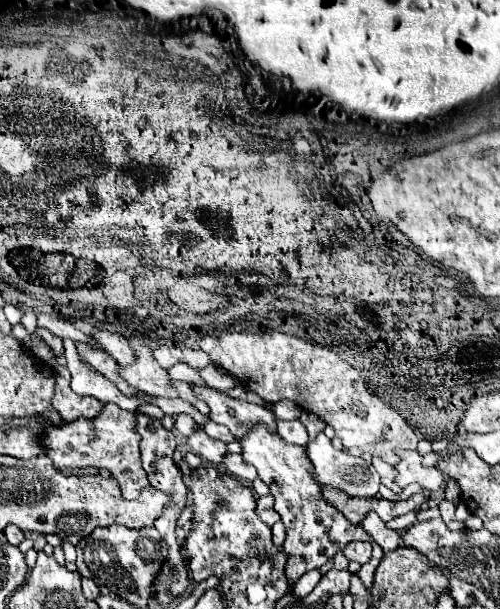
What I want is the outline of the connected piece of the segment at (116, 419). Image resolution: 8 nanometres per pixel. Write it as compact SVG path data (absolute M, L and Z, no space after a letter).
M104 404L102 414L98 414L98 418L80 418L70 424L46 430L44 442L46 454L52 458L58 470L88 468L88 466L110 470L112 476L120 482L122 496L126 500L138 498L140 490L150 484L140 464L140 448L138 448L140 436L134 430L134 414L118 408L116 404Z

